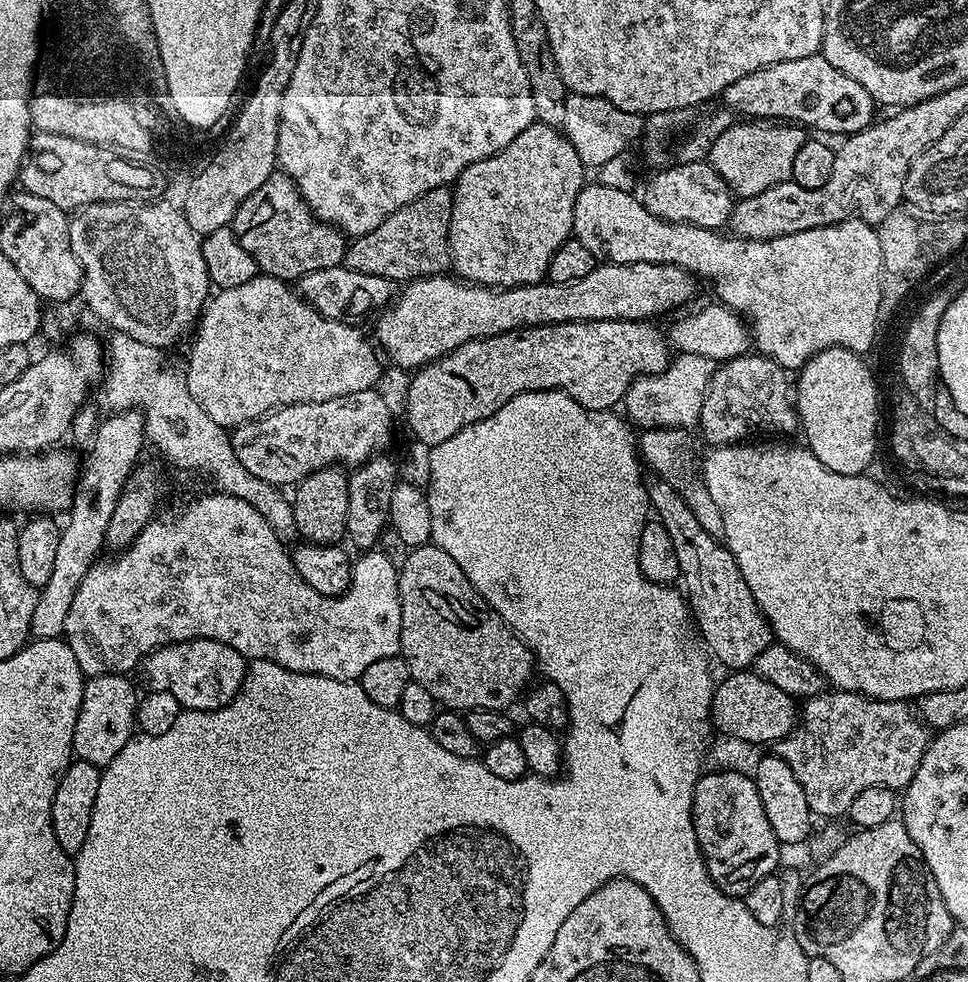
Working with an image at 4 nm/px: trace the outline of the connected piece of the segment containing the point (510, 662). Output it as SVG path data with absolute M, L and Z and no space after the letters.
M425 542L407 554L409 556L405 558L404 565L401 563L398 568L402 606L400 655L410 670L412 680L426 686L426 690L434 694L437 705L453 712L467 714L478 710L508 710L516 699L517 703L525 695L526 689L533 683L532 651L508 627L508 623L484 601L482 594L474 590L466 574L462 574L458 562L454 562L454 558L446 554L446 550L431 542Z

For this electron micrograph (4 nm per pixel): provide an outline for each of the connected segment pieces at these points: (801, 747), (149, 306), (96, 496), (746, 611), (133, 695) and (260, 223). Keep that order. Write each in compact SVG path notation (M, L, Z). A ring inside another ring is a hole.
M825 690L803 701L795 728L776 741L774 754L794 770L813 814L843 817L850 802L870 786L907 788L929 739L930 729L911 703Z
M161 198L151 204L133 204L131 200L126 202L106 202L105 204L86 204L69 219L70 246L78 258L78 262L84 268L84 282L82 285L82 300L85 300L87 311L95 316L101 324L109 324L112 332L121 332L136 338L140 342L148 343L157 350L168 348L176 344L184 335L193 331L194 325L199 321L205 304L210 299L210 281L206 270L206 258L202 258L201 236L194 230L190 230L190 222L186 222L183 211L172 204L167 204L167 199Z
M140 411L112 412L108 417L109 420L99 421L91 437L92 449L88 452L88 461L85 464L83 461L79 469L76 495L72 498L72 506L66 516L68 525L65 523L60 530L54 571L50 574L50 582L39 589L36 598L31 635L38 640L63 637L66 614L70 614L70 602L74 602L76 588L101 555L99 552L104 548L106 522L110 522L120 491L141 459L140 451L146 447L144 416Z
M655 474L645 475L643 479L648 507L666 534L670 534L670 542L674 542L680 580L684 584L682 592L695 631L697 628L704 639L703 647L709 653L712 651L725 664L725 669L751 669L758 654L774 643L774 637L772 627L768 625L768 619L762 614L758 602L754 602L754 594L750 594L750 586L746 586L746 578L742 578L742 570L738 570L731 550L702 530L685 497L676 493L671 483Z
M115 672L85 679L82 706L78 710L78 722L74 726L72 750L75 759L85 760L97 766L106 765L137 731L138 691L136 692L135 686L128 679L127 675Z
M279 170L238 206L230 227L242 250L254 258L257 269L285 282L298 282L313 270L341 267L349 245L339 228L322 222L308 209L296 183Z

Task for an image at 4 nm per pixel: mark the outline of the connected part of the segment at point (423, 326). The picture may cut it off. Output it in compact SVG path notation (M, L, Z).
M611 262L597 263L594 270L590 270L590 274L586 274L586 278L578 278L578 282L573 284L553 284L551 282L541 282L538 284L527 284L521 288L483 288L480 284L467 283L455 275L441 274L438 276L425 276L422 280L411 281L407 285L408 288L399 293L395 297L394 303L383 309L379 313L380 321L376 324L375 343L378 345L379 351L385 357L388 356L400 368L412 368L411 370L419 370L426 364L432 364L435 360L440 360L448 353L453 352L458 346L462 346L471 340L481 340L487 336L497 336L503 332L514 332L517 328L535 328L537 324L565 324L566 322L578 322L579 320L646 320L651 321L652 316L660 316L663 312L672 312L675 308L680 308L692 295L696 292L697 277L687 272L684 268L679 268L676 264L655 264L654 262L626 262L625 264L614 264Z

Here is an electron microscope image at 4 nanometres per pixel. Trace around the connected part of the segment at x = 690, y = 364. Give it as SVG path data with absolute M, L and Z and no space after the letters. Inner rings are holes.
M680 354L669 363L663 372L656 372L653 376L639 376L630 386L630 390L626 390L622 401L622 408L625 408L623 411L627 419L640 430L650 428L695 429L700 422L702 402L708 393L708 383L717 367L717 361L710 358L702 358L698 354L689 356Z

